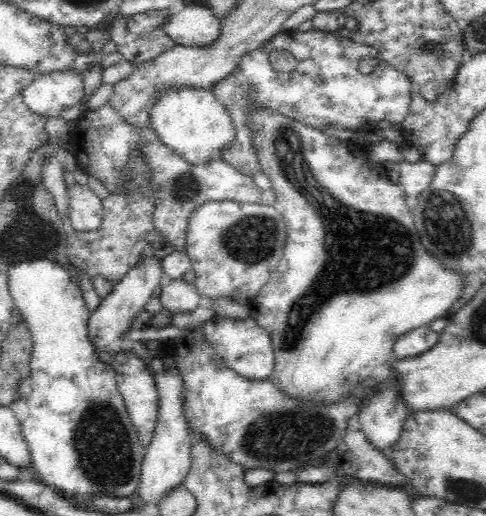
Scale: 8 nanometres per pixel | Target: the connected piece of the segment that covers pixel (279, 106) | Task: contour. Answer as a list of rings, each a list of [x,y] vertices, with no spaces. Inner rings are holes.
[[[312,28],[305,32],[283,33],[280,37],[274,35],[264,46],[243,56],[236,71],[223,78],[214,88],[213,93],[230,111],[236,129],[234,142],[221,152],[222,160],[242,174],[251,176],[261,172],[252,147],[252,133],[246,125],[246,90],[251,92],[251,98],[259,106],[271,108],[312,128],[336,124],[342,128],[367,130],[376,127],[380,120],[388,120],[393,126],[399,126],[408,114],[415,87],[405,74],[384,61],[379,60],[368,74],[360,72],[360,60],[375,58],[378,59],[379,54],[373,46],[350,40],[335,32]],[[279,45],[296,58],[297,64],[291,72],[277,72],[270,63],[270,52]]]

